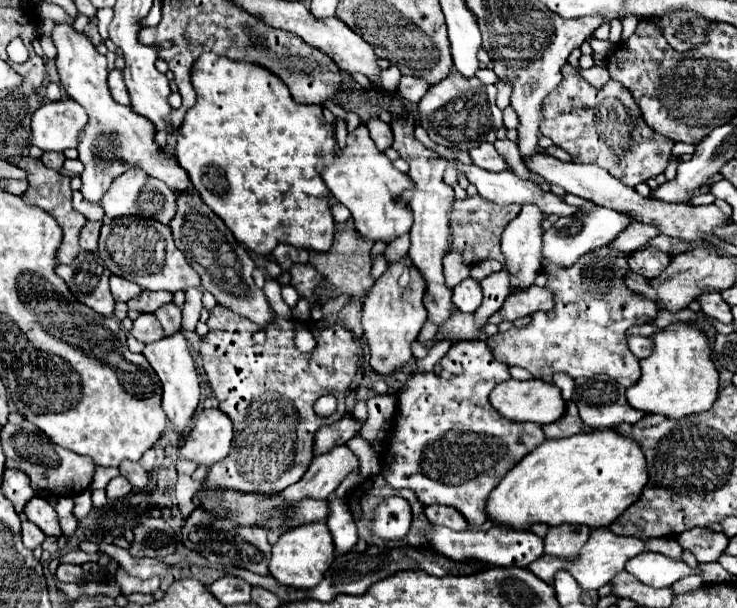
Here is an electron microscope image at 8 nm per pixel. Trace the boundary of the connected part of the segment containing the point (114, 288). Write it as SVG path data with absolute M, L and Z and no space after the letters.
M112 275L110 277L110 291L112 291L112 295L114 295L116 301L124 301L126 303L126 301L134 299L142 291L142 287L134 285L134 283L130 283L130 281L122 279L122 277Z

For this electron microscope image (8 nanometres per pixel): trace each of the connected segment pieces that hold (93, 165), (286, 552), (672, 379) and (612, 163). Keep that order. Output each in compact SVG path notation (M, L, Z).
M54 23L52 41L58 51L56 69L62 87L90 115L90 121L82 129L78 141L78 159L86 167L80 175L84 183L82 195L86 197L86 201L100 203L102 195L110 189L112 181L126 169L138 164L148 175L166 183L174 193L190 191L192 183L188 179L188 173L178 165L178 161L172 155L166 155L166 151L158 149L158 143L154 143L154 123L150 123L150 119L142 119L142 115L134 115L130 107L118 105L112 99L106 83L106 57L96 51L90 39L84 33L78 33L70 23Z
M322 521L306 523L288 529L274 543L272 559L270 559L270 575L276 577L282 585L290 585L296 589L312 589L320 583L322 575L328 571L332 561L334 561L334 543L326 523Z
M672 323L650 339L654 351L646 359L640 359L642 377L626 391L628 403L644 413L662 413L670 419L708 411L718 399L720 385L706 333L692 323Z
M570 63L562 67L562 83L546 97L542 133L564 149L574 163L594 163L628 187L664 173L674 141L658 135L642 119L642 111L626 87L608 81L602 89L592 87Z

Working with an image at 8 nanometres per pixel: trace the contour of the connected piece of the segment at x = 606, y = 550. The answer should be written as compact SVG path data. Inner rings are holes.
M600 527L600 529L590 531L590 539L582 547L582 553L578 555L578 559L554 559L552 555L542 555L534 563L530 563L530 571L536 577L540 577L542 581L546 581L548 585L552 585L556 571L562 569L562 571L568 571L578 581L578 585L582 585L582 589L586 589L586 591L592 591L594 589L596 591L602 585L606 585L616 573L620 573L624 569L624 565L626 565L628 559L632 559L634 555L646 551L644 541L646 539L642 539L642 537L614 535L608 527Z

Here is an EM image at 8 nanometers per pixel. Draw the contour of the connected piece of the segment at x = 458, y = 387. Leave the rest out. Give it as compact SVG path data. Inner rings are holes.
M458 341L432 371L414 371L398 391L398 413L394 419L390 453L382 453L382 475L388 485L394 489L412 489L424 505L452 505L472 527L482 525L486 521L486 499L492 489L526 453L544 441L544 433L538 423L510 421L498 415L490 405L490 391L496 383L508 377L510 371L506 363L494 359L486 341Z

